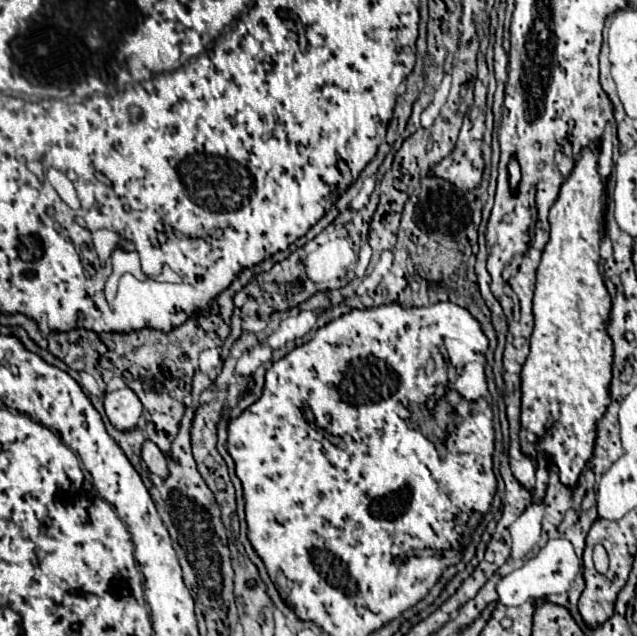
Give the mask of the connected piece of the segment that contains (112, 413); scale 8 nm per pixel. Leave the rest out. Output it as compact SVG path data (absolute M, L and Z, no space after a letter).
M129 387L107 393L103 405L105 405L105 413L115 429L131 431L137 427L143 407L139 403L139 397Z

